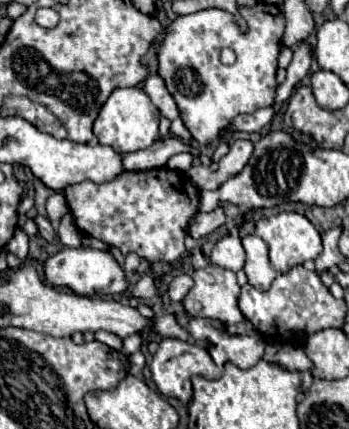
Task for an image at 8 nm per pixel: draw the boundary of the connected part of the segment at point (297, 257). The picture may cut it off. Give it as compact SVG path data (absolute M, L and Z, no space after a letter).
M281 212L281 214L257 220L255 234L267 242L269 258L271 258L271 264L277 272L287 272L305 260L315 260L323 250L321 236L319 236L317 228L305 216L301 216L297 212Z

